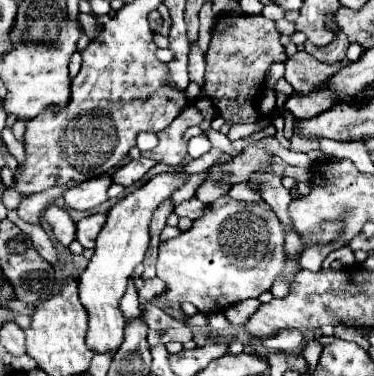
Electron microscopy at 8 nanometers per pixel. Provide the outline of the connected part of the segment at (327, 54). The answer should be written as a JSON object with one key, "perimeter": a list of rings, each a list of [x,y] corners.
{"perimeter":[[[337,33],[337,39],[333,41],[333,43],[329,43],[327,47],[315,47],[315,45],[311,45],[311,43],[305,43],[305,49],[309,51],[309,53],[313,53],[319,61],[323,61],[323,63],[337,63],[337,61],[341,61],[343,57],[345,57],[345,51],[347,51],[347,47],[349,47],[349,41],[347,41],[347,35],[345,33]]]}

